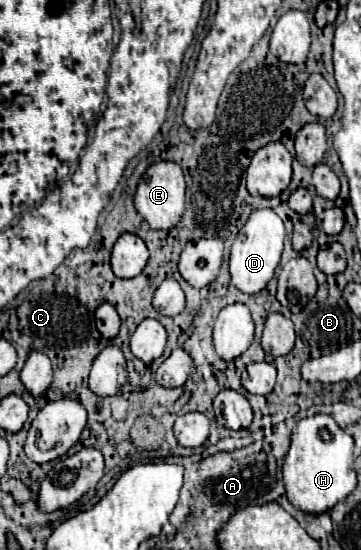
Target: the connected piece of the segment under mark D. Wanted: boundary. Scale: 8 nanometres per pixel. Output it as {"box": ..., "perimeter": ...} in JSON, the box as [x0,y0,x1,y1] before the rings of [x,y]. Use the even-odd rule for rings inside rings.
{"box":[229,209,285,293],"perimeter":[[[257,209],[249,215],[247,223],[239,229],[229,255],[229,271],[231,283],[243,293],[259,293],[275,275],[283,253],[283,239],[285,239],[285,225],[271,209]]]}

